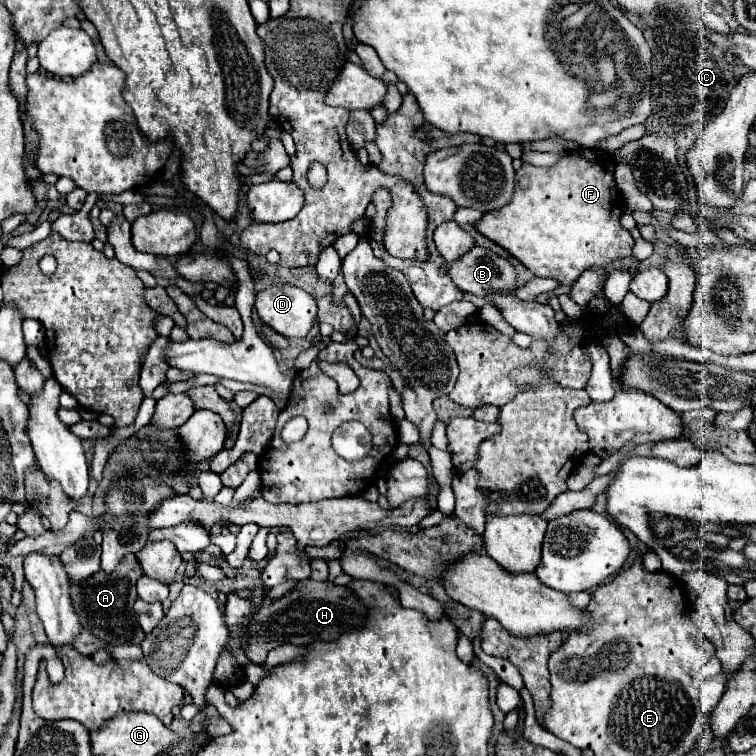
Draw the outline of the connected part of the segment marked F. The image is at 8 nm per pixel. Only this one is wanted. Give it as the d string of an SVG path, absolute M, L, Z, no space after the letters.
M577 149L565 153L553 167L535 167L531 163L523 163L517 171L517 185L511 203L499 211L485 213L475 227L479 233L517 257L533 275L553 277L561 285L571 285L587 267L599 267L607 259L631 255L633 251L635 239L619 225L619 217L625 211L625 201L615 187L613 171L615 161L609 157L607 151L601 149Z

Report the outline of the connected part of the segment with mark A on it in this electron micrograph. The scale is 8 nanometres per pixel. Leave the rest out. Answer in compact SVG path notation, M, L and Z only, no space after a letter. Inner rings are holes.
M127 555L127 559L123 559L123 563L119 565L119 571L111 575L103 575L103 571L97 571L93 579L87 579L87 583L79 583L79 587L71 583L75 611L83 627L91 631L95 637L111 645L141 645L141 641L145 639L145 633L139 627L133 611L133 603L137 599L135 583L141 575L143 575L143 569L139 559L135 555Z

